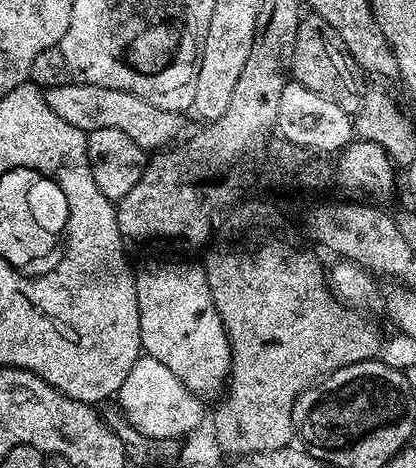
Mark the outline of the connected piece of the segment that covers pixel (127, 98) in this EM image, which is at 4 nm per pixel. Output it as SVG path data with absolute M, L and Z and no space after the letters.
M70 81L66 85L47 88L45 99L54 113L62 117L62 121L70 121L70 125L79 131L87 133L94 129L122 129L122 133L126 133L148 153L159 152L179 140L176 138L180 135L181 112L158 109L158 105L150 105L150 101L122 89L106 89L102 85Z

